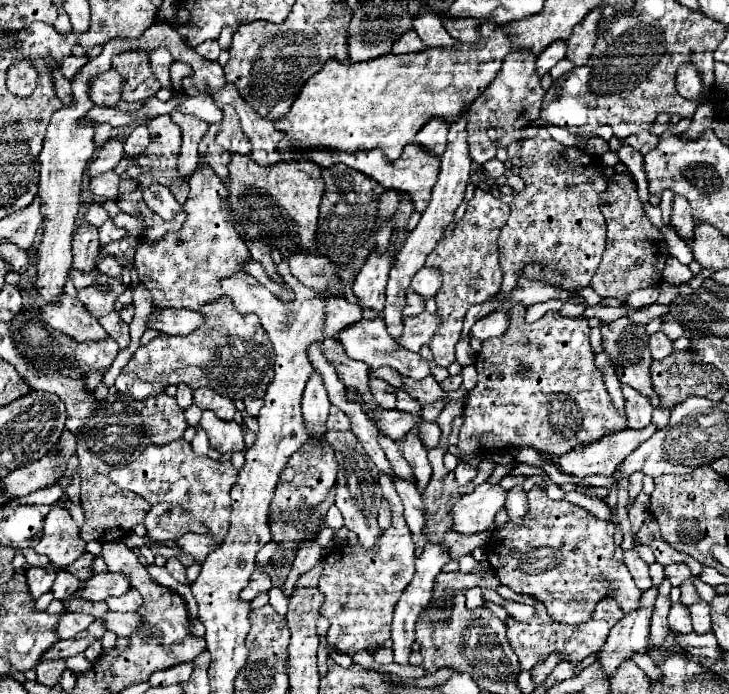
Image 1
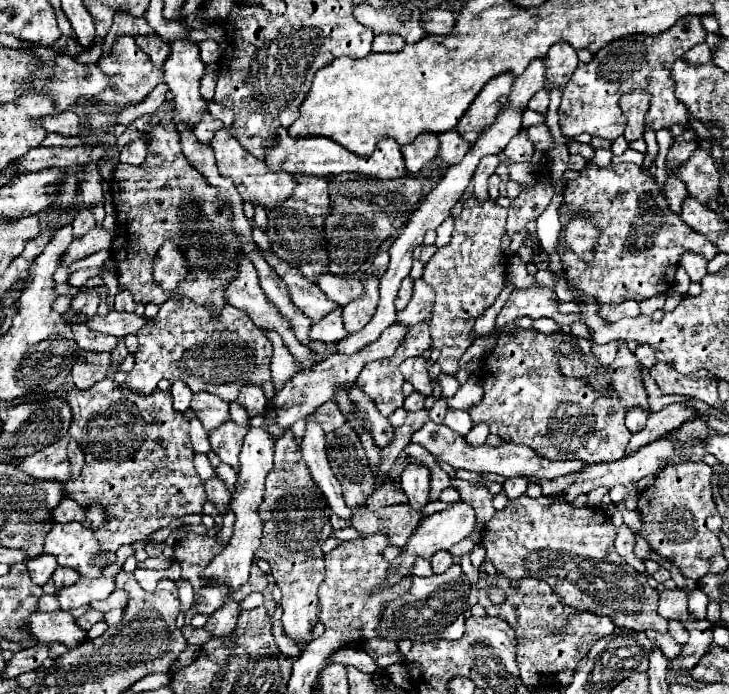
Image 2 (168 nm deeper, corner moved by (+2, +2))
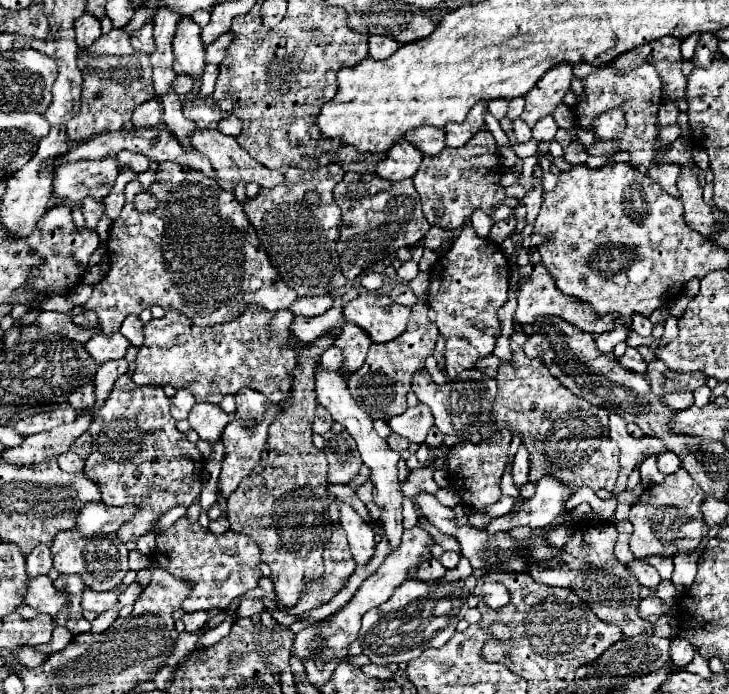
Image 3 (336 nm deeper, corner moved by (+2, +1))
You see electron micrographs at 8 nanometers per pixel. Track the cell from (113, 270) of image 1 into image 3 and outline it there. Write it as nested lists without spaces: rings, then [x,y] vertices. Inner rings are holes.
[[[128,316],[128,318],[124,320],[120,332],[124,332],[124,336],[130,340],[132,346],[140,348],[140,344],[142,344],[142,326],[144,326],[144,324],[140,322],[138,316]]]

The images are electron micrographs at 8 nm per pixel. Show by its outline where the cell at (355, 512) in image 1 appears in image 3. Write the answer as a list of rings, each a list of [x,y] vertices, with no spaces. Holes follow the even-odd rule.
[[[336,422],[324,434],[324,440],[324,454],[328,458],[328,480],[334,484],[348,484],[362,466],[360,454],[356,452],[356,442]]]

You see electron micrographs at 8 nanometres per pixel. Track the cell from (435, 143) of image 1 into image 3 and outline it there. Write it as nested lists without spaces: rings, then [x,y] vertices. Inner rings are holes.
[[[400,140],[386,152],[386,158],[378,162],[376,174],[384,180],[398,182],[404,178],[412,178],[420,162],[422,162],[422,152],[412,144]]]

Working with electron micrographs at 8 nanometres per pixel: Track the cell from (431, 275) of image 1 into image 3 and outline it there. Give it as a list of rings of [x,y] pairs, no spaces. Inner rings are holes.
[[[360,294],[344,308],[344,318],[364,332],[374,344],[384,344],[398,338],[410,318],[412,310],[392,302],[386,294]]]

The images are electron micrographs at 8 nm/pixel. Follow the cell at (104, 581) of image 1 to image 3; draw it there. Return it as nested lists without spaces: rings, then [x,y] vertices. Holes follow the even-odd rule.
[[[36,576],[28,578],[28,588],[24,592],[24,604],[30,608],[54,616],[58,610],[66,606],[68,596],[64,592],[58,592],[52,586],[52,580],[48,576]]]

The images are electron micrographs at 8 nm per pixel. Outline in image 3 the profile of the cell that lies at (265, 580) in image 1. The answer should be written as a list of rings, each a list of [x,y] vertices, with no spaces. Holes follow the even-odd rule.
[[[182,516],[170,528],[156,532],[156,548],[150,558],[158,568],[182,578],[190,578],[194,582],[192,596],[180,604],[184,612],[214,608],[224,610],[234,598],[256,588],[262,576],[258,568],[260,548],[250,536],[236,534],[232,530],[224,532],[222,536],[216,536],[208,528],[202,528],[196,520],[190,520],[188,516]]]

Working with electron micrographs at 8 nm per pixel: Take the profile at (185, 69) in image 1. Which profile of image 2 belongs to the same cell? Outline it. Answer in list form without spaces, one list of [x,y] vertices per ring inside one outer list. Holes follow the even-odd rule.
[[[186,39],[172,41],[170,49],[172,51],[170,51],[168,59],[164,61],[164,75],[166,75],[166,85],[174,95],[174,99],[172,99],[172,113],[174,113],[172,121],[174,121],[174,125],[188,123],[188,127],[194,129],[198,125],[198,121],[202,119],[202,115],[208,111],[206,101],[202,99],[202,95],[198,91],[200,77],[204,75],[204,63],[200,59],[196,43],[192,43],[192,41],[186,41]]]

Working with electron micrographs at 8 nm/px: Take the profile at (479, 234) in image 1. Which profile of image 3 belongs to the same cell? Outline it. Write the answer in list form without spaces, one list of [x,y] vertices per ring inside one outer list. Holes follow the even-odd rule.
[[[464,226],[430,276],[428,304],[436,310],[436,326],[446,340],[446,374],[454,380],[462,370],[476,368],[478,360],[492,354],[500,336],[498,308],[508,302],[510,268],[496,244],[478,238],[472,226]]]

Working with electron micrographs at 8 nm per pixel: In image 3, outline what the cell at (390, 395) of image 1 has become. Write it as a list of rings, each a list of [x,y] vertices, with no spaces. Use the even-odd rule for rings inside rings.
[[[422,298],[414,304],[404,334],[400,334],[396,340],[390,340],[386,344],[372,344],[364,366],[350,376],[348,388],[354,400],[360,404],[360,408],[364,408],[364,412],[368,412],[368,416],[372,416],[372,420],[390,420],[392,416],[404,412],[406,394],[410,392],[412,386],[412,376],[416,374],[416,370],[422,370],[426,358],[434,354],[438,328],[434,322],[428,320],[426,314],[428,314],[428,304]]]

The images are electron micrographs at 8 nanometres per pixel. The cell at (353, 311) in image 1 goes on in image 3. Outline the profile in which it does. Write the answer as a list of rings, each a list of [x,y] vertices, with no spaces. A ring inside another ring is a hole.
[[[162,162],[158,164],[154,178],[154,196],[158,198],[158,208],[154,212],[136,212],[134,196],[140,192],[140,182],[132,180],[126,184],[124,196],[126,206],[122,214],[112,222],[110,238],[106,242],[106,252],[110,260],[110,270],[102,278],[102,282],[94,288],[90,300],[82,310],[94,310],[106,334],[118,332],[124,318],[134,314],[138,316],[144,308],[154,304],[166,308],[176,308],[182,316],[188,316],[196,326],[214,326],[232,322],[236,316],[244,312],[248,304],[260,304],[268,310],[290,308],[296,300],[296,292],[292,292],[282,280],[280,274],[272,268],[264,246],[260,244],[256,230],[246,218],[242,204],[236,200],[232,190],[220,188],[220,184],[206,174],[184,168],[180,164]]]

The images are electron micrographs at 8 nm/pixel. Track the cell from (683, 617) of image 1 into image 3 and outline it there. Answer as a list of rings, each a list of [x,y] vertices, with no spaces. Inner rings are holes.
[[[674,638],[670,642],[670,658],[672,658],[674,666],[678,666],[678,668],[690,664],[694,660],[692,644],[688,640],[684,640],[684,638]]]

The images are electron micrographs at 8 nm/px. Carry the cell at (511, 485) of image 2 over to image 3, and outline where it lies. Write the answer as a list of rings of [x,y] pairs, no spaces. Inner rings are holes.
[[[520,446],[514,456],[514,464],[512,464],[512,476],[514,476],[514,482],[518,488],[528,482],[528,468],[530,468],[528,450],[524,446]]]

